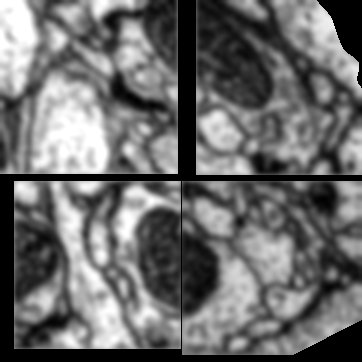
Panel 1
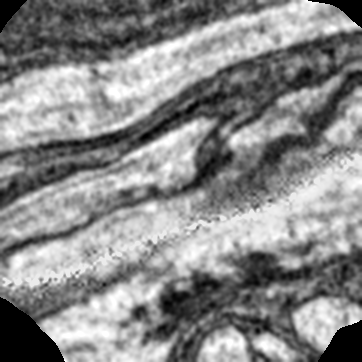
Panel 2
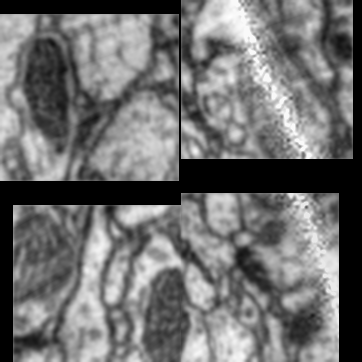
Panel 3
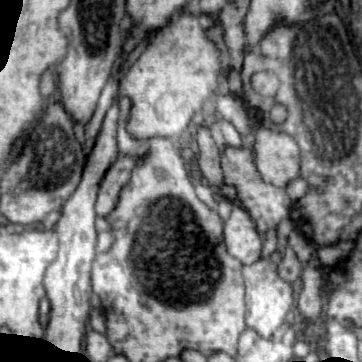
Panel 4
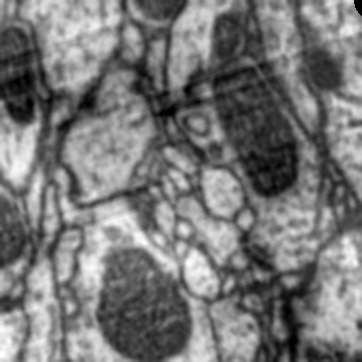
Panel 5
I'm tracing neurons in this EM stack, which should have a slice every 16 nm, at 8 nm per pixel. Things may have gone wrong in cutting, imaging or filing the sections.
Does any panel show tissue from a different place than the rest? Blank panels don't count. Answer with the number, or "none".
2

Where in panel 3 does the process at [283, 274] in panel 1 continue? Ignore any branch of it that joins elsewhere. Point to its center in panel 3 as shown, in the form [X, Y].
[231, 343]

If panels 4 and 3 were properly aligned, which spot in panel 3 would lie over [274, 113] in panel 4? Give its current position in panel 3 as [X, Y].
[232, 134]

